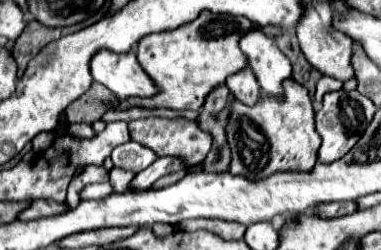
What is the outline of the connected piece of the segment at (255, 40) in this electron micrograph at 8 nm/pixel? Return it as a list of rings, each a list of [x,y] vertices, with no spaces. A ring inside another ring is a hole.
[[[252,29],[246,33],[246,37],[242,37],[240,49],[246,53],[248,65],[252,67],[262,93],[282,99],[282,83],[292,77],[292,65],[288,57],[276,47],[274,41],[270,41],[270,37],[258,33],[258,29]]]

